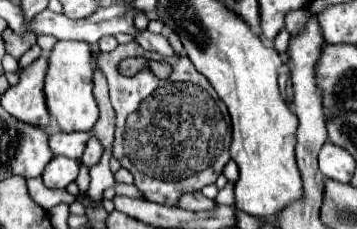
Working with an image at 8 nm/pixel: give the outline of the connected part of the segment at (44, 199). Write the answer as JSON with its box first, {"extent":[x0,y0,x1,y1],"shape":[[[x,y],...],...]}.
{"extent":[28,177,74,211],"shape":[[[40,177],[28,179],[28,195],[32,197],[32,201],[36,205],[40,205],[46,211],[50,211],[58,203],[72,203],[74,201],[74,195],[70,195],[66,189],[48,189],[48,187],[44,187]]]}

